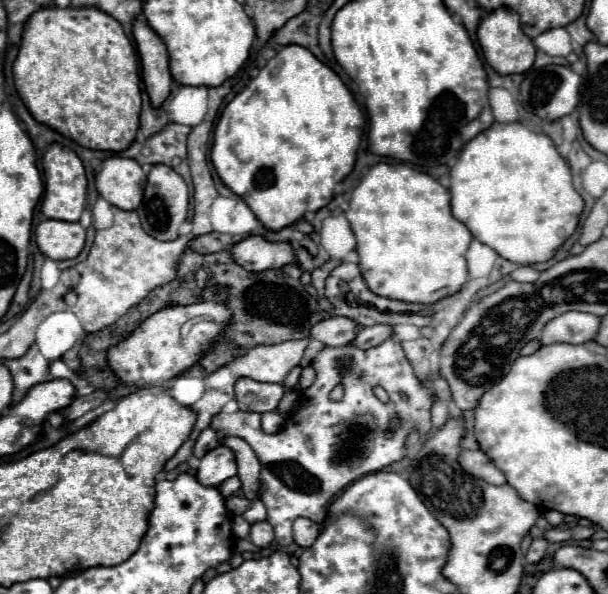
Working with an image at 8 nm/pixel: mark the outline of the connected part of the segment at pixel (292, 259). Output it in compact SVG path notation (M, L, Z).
M251 235L231 247L235 261L247 271L281 269L285 265L299 265L295 249L287 241L267 241L265 237Z

